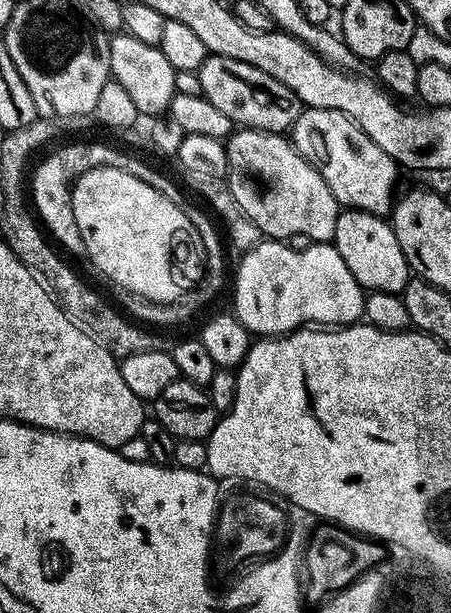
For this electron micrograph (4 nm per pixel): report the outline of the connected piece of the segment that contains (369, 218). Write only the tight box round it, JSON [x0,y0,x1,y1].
[332,208,412,295]

